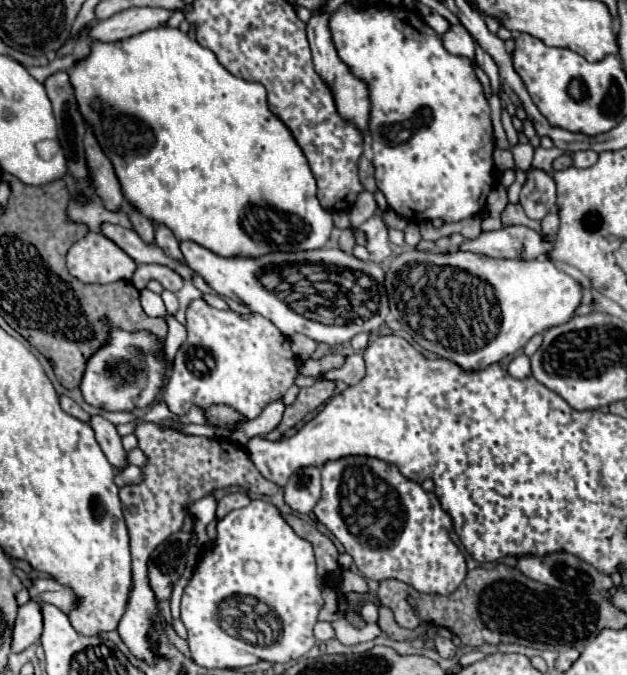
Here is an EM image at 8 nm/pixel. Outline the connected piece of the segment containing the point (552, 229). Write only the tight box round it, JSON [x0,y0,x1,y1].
[542,213,560,239]

